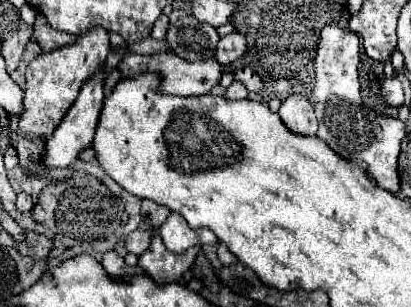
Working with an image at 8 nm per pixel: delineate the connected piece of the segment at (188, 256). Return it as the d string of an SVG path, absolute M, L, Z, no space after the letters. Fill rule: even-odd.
M154 234L152 244L140 256L138 266L142 266L146 274L150 274L156 282L170 284L170 282L178 282L184 276L184 272L192 268L198 252L200 252L200 246L188 248L184 254L174 254L162 244L160 236Z

